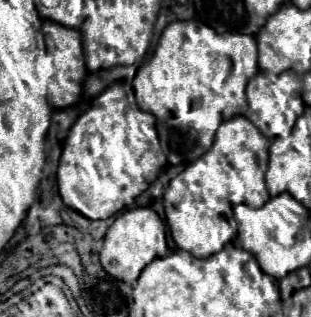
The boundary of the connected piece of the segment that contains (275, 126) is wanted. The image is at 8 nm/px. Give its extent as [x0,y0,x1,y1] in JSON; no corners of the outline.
[246,72,290,138]

